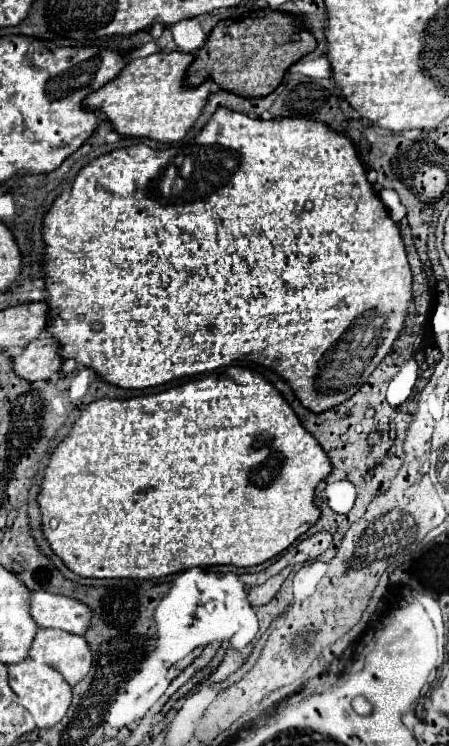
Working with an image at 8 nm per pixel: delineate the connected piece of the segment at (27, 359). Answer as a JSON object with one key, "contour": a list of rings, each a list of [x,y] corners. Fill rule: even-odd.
{"contour":[[[37,338],[29,342],[19,356],[13,356],[13,372],[27,380],[47,380],[51,374],[59,372],[63,358],[57,352],[57,346],[51,338]]]}

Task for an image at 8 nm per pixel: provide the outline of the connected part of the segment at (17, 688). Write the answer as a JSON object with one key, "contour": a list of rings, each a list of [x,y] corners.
{"contour":[[[25,658],[23,662],[11,664],[7,668],[9,668],[9,686],[17,694],[19,704],[25,706],[31,712],[32,718],[35,718],[37,728],[51,728],[59,724],[71,704],[71,686],[61,678],[61,674],[51,666],[39,664],[31,658]]]}

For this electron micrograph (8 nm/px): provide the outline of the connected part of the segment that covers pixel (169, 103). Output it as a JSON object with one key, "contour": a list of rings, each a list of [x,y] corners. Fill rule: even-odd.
{"contour":[[[155,52],[147,58],[131,60],[125,70],[103,88],[85,96],[83,106],[87,110],[101,110],[105,112],[107,120],[111,122],[113,130],[121,136],[137,136],[137,138],[151,138],[161,144],[175,144],[179,142],[199,118],[209,88],[213,82],[203,82],[197,88],[183,86],[185,72],[193,62],[191,54],[183,52]]]}

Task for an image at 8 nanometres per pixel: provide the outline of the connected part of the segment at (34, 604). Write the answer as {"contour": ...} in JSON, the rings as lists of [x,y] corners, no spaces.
{"contour":[[[33,590],[29,602],[31,618],[41,628],[61,628],[71,634],[85,634],[91,622],[91,610],[67,596]]]}

